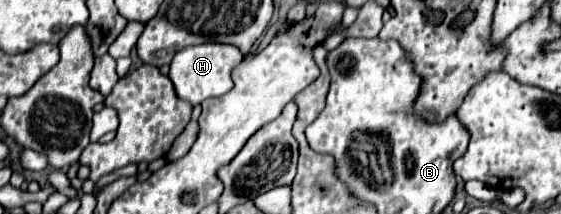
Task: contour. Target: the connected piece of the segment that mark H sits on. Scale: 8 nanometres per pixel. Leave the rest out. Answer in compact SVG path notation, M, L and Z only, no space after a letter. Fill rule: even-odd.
M201 44L201 46L189 46L183 48L171 62L171 70L169 70L169 78L175 86L175 92L181 100L191 102L193 106L201 104L207 98L217 98L223 96L225 92L229 92L233 88L233 80L231 80L231 70L243 60L243 54L239 52L239 48L231 46L231 44Z

